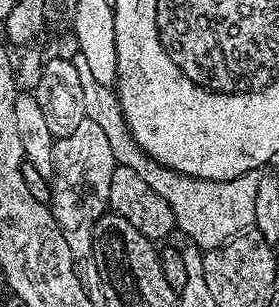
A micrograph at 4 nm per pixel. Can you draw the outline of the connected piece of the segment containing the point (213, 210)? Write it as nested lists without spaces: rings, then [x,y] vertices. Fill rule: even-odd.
[[[78,54],[72,59],[74,69],[78,69],[78,77],[82,80],[82,101],[86,105],[85,119],[98,121],[110,141],[110,149],[114,149],[117,164],[134,169],[170,209],[174,209],[174,221],[179,234],[188,238],[189,244],[201,251],[209,251],[225,243],[230,237],[240,235],[254,224],[254,196],[258,193],[260,171],[242,173],[242,177],[234,177],[230,181],[210,181],[195,179],[189,175],[180,175],[174,169],[163,167],[158,161],[149,157],[140,146],[132,140],[132,134],[124,124],[124,114],[120,108],[120,98],[111,86],[103,84],[90,73],[86,58]]]

